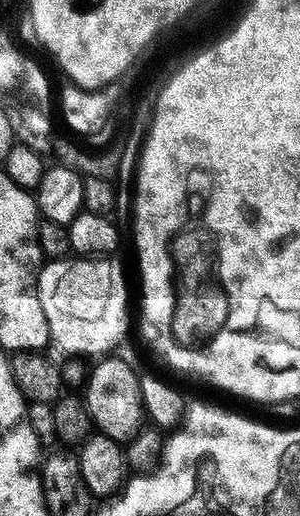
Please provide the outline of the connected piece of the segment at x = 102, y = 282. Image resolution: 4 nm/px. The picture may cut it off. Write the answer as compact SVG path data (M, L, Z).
M116 256L106 260L101 257L48 260L38 270L37 296L47 319L50 340L65 355L94 359L106 356L114 352L111 350L129 331L127 283Z

